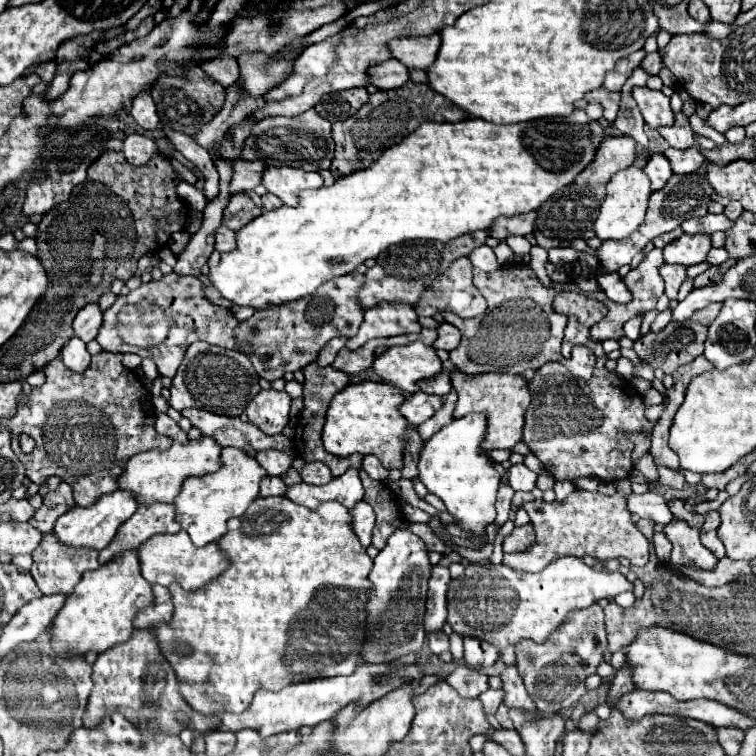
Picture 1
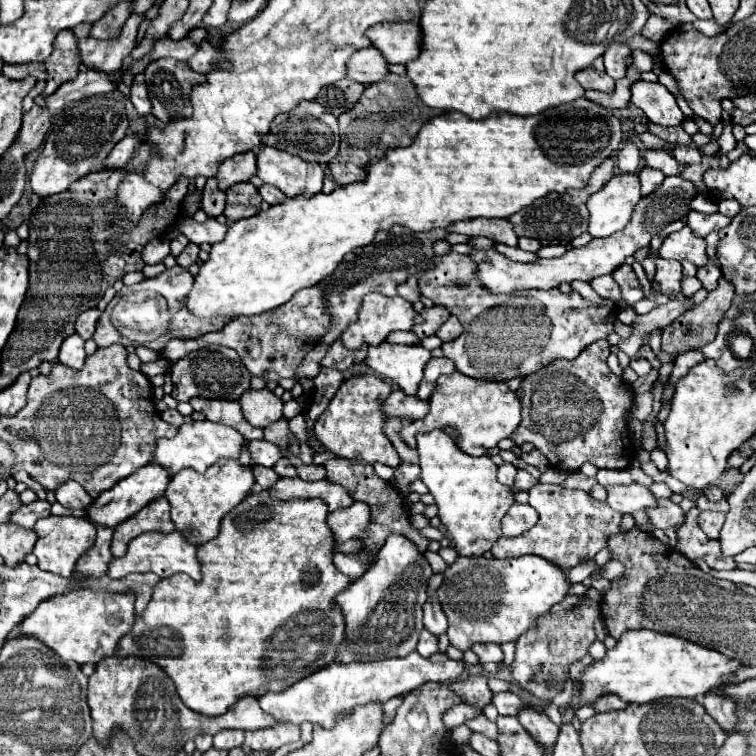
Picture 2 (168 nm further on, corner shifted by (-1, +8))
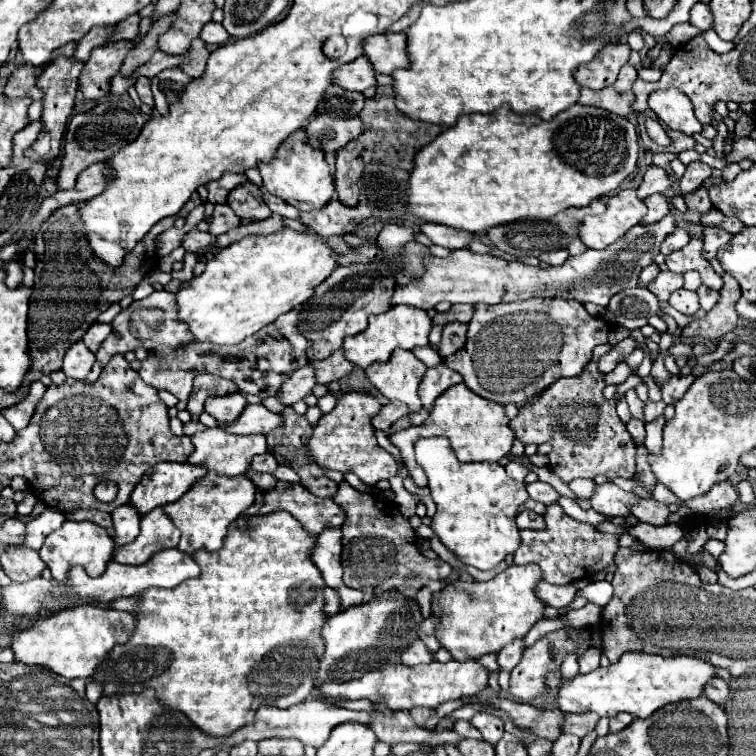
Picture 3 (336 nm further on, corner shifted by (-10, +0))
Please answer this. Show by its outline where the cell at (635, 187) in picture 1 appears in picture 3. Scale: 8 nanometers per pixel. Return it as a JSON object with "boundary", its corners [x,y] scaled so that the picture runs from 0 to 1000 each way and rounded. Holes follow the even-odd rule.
{"boundary":[[[820,250],[815,258],[804,261],[796,284],[778,284],[767,295],[765,311],[775,327],[799,329],[844,298],[854,279],[852,266],[841,263],[839,250]]]}

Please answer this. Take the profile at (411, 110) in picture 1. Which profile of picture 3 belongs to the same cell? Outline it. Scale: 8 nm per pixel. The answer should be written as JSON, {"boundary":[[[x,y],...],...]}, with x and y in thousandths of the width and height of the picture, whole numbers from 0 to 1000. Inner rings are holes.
{"boundary":[[[497,115],[497,126],[492,131],[484,131],[481,144],[476,147],[476,157],[481,160],[484,171],[481,176],[463,187],[460,194],[450,197],[444,205],[444,258],[447,266],[468,274],[471,271],[471,261],[474,261],[474,226],[487,216],[487,213],[500,213],[516,221],[529,221],[537,226],[545,226],[545,213],[550,208],[550,202],[566,192],[582,173],[582,165],[569,165],[569,163],[550,163],[545,157],[534,157],[534,152],[529,152],[529,147],[524,147],[521,131],[519,131],[519,118],[516,115]]]}

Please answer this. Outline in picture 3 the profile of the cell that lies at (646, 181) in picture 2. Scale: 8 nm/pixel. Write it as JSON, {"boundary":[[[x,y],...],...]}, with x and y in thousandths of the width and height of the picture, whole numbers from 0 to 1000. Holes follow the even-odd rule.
{"boundary":[[[860,258],[854,266],[854,274],[857,274],[857,282],[854,287],[849,290],[849,298],[860,298],[860,295],[870,295],[878,284],[884,284],[886,279],[886,269],[878,258]]]}

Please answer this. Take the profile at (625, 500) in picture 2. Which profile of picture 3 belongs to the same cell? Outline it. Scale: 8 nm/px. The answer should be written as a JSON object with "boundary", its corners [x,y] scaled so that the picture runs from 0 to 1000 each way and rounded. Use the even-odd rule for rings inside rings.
{"boundary":[[[799,639],[799,642],[788,642],[786,652],[780,657],[783,673],[802,681],[802,684],[817,684],[817,681],[831,681],[836,665],[847,660],[839,652],[828,652],[820,644],[815,644],[812,639]]]}

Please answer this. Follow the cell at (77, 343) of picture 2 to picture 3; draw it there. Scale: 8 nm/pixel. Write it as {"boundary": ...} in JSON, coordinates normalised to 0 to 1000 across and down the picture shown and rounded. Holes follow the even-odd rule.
{"boundary":[[[108,451],[98,454],[90,464],[87,464],[87,472],[85,472],[85,483],[82,483],[82,491],[87,499],[95,499],[95,501],[111,501],[119,488],[124,483],[124,467],[119,467]]]}

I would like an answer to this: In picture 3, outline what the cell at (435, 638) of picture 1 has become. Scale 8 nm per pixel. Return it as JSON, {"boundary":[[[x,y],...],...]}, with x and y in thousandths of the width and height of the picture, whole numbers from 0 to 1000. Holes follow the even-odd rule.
{"boundary":[[[550,845],[540,858],[534,858],[534,864],[532,864],[532,877],[534,880],[553,880],[553,877],[569,877],[574,872],[574,866],[569,866],[566,864],[566,858],[563,858],[563,853],[556,848],[556,845]]]}

